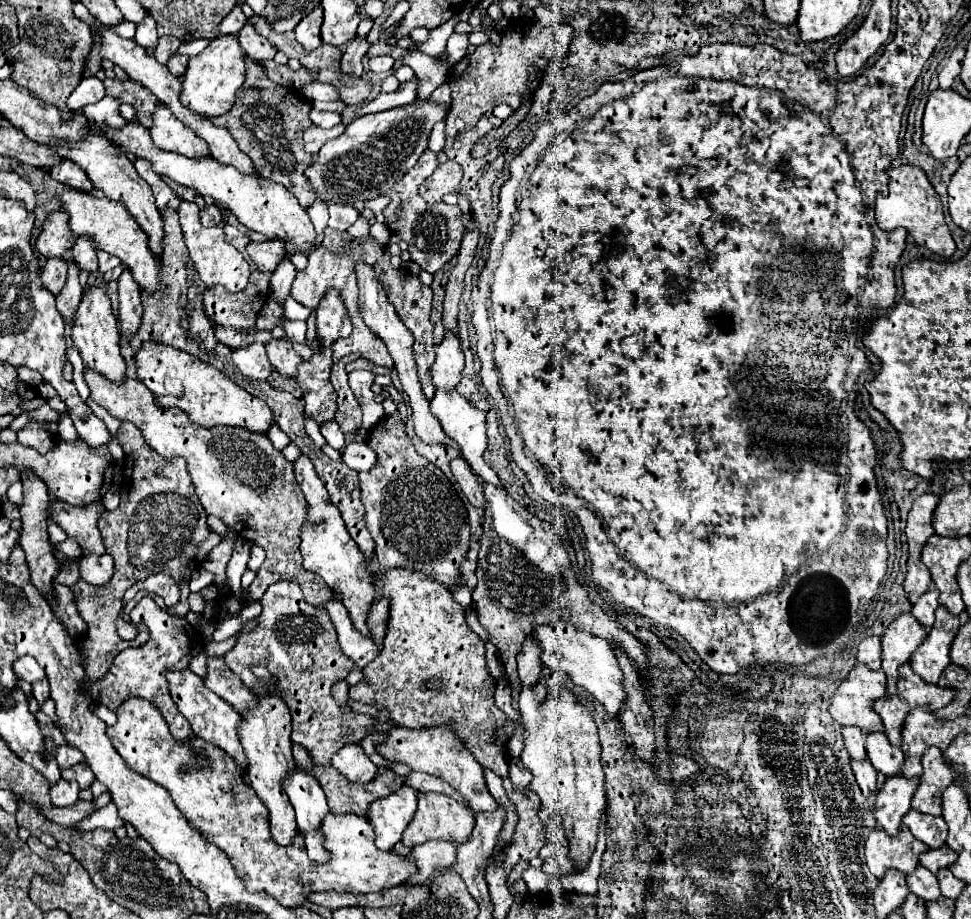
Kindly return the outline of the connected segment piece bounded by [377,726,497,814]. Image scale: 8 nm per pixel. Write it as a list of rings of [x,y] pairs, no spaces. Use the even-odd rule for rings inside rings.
[[[391,728],[385,744],[377,746],[377,752],[391,762],[407,764],[415,772],[425,772],[445,780],[451,788],[455,788],[467,802],[467,808],[473,814],[479,812],[495,812],[497,802],[489,794],[483,778],[483,766],[471,756],[471,752],[461,744],[461,740],[453,734],[451,728],[427,728],[427,730],[409,730],[409,728]]]

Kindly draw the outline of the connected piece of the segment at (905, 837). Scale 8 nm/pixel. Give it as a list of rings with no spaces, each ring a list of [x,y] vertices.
[[[901,824],[899,834],[891,838],[883,830],[873,830],[865,842],[865,862],[873,876],[881,878],[885,870],[895,868],[903,874],[913,872],[919,866],[919,854],[929,848],[921,844],[909,828]]]

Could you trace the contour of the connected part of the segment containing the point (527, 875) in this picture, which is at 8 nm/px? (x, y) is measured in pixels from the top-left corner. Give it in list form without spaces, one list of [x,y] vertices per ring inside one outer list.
[[[527,868],[527,870],[523,872],[523,880],[525,880],[529,892],[543,892],[543,890],[547,890],[547,884],[549,884],[551,878],[549,878],[547,874],[543,874],[541,870]]]

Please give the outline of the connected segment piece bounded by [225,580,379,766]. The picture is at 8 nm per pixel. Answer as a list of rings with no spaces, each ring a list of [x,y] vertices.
[[[281,580],[271,584],[263,594],[261,604],[259,626],[237,640],[235,648],[225,654],[225,662],[249,690],[257,688],[257,678],[251,668],[265,666],[275,676],[281,696],[291,710],[291,742],[305,746],[317,764],[329,766],[331,756],[339,748],[349,742],[361,742],[369,728],[379,724],[377,716],[341,708],[331,694],[331,688],[349,676],[355,662],[343,654],[327,610],[307,604],[297,582]]]

